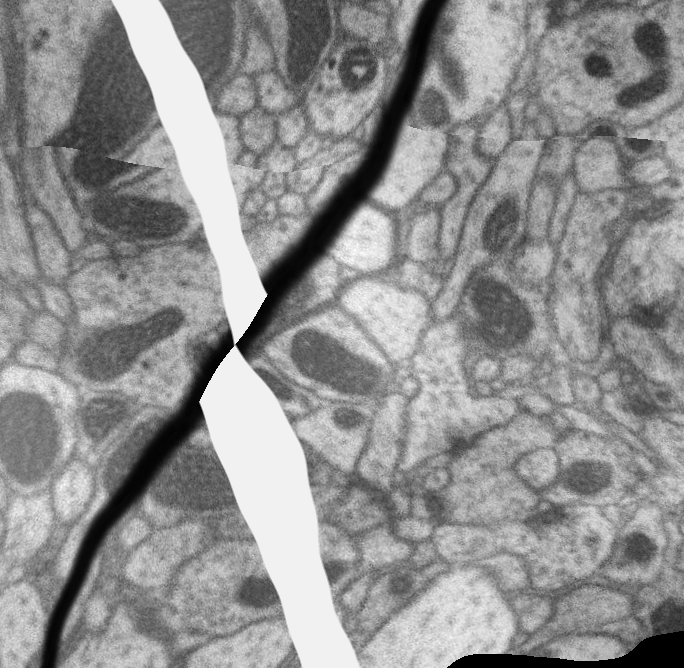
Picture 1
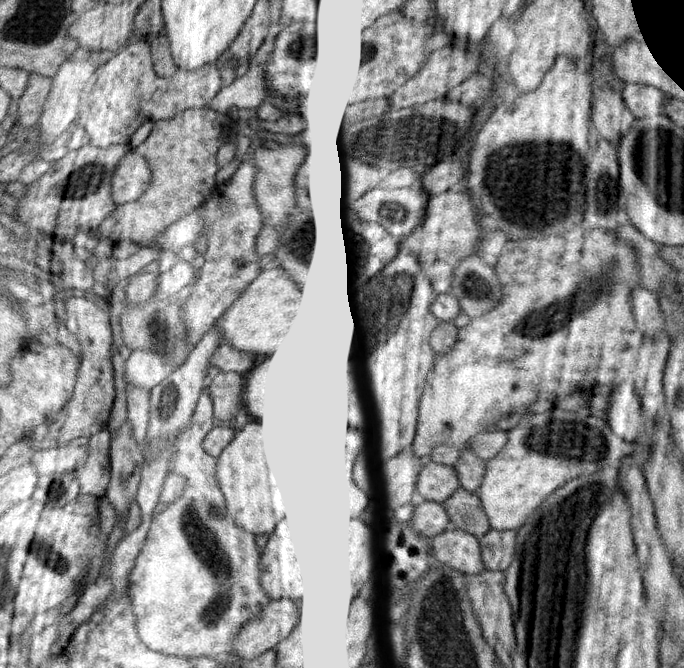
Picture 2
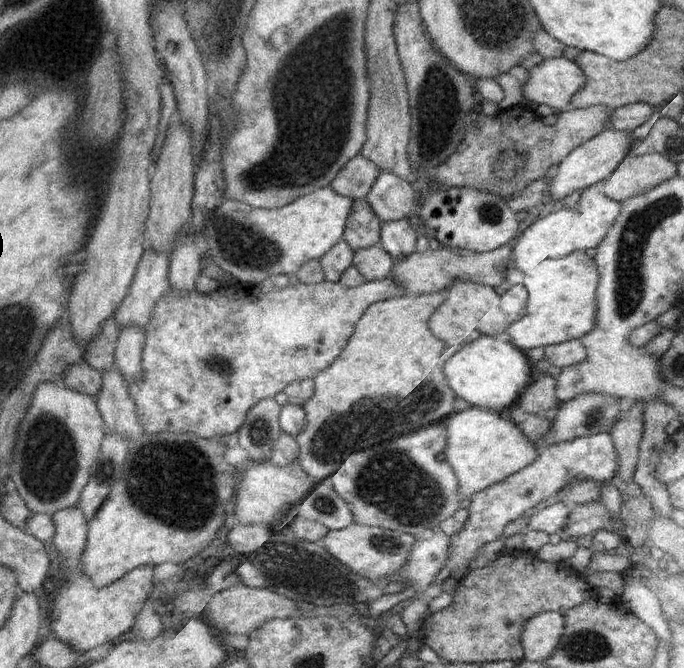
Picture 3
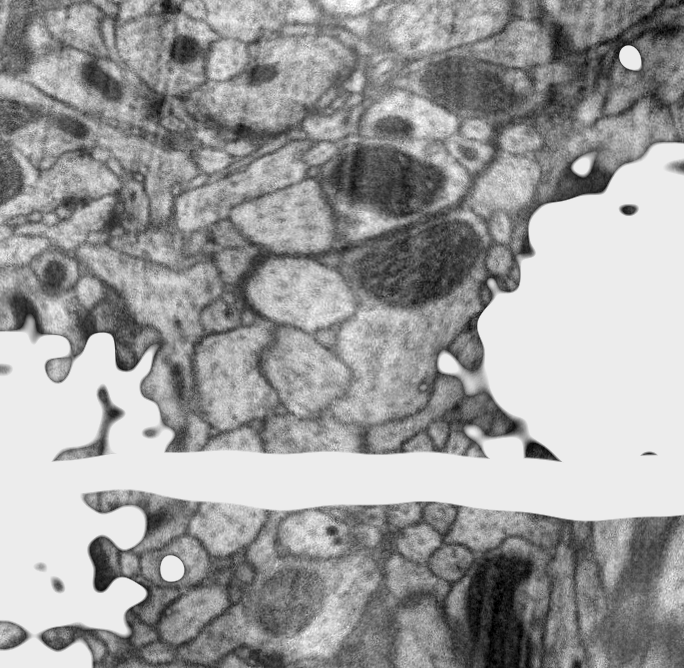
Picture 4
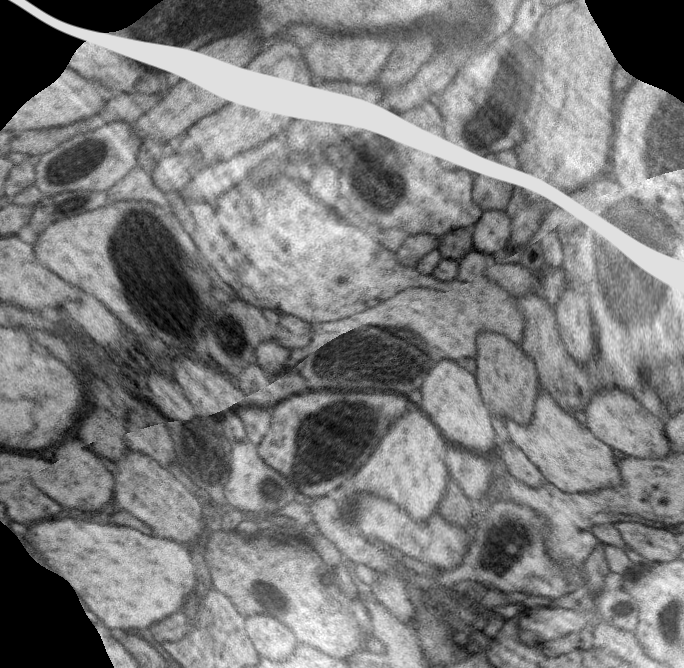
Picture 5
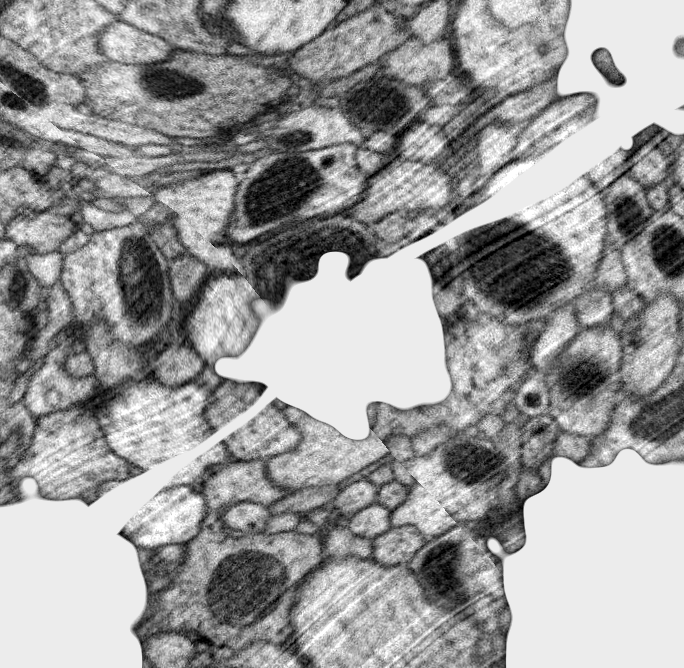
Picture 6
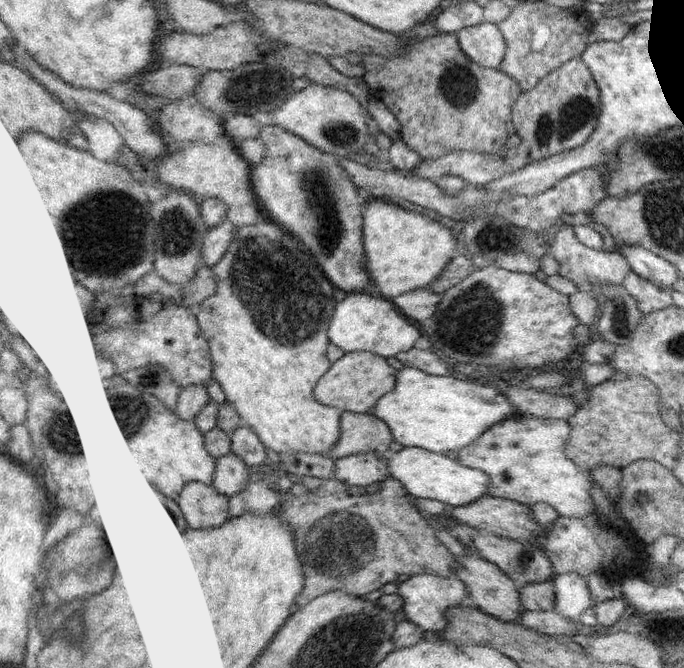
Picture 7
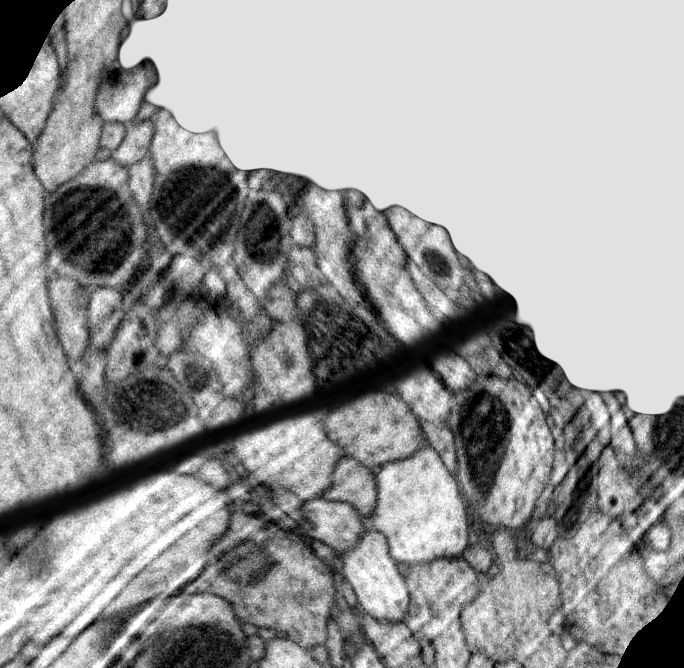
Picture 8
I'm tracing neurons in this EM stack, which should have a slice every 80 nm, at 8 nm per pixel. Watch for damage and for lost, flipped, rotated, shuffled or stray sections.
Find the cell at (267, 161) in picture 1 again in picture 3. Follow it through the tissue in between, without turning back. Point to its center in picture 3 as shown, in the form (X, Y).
(373, 263)

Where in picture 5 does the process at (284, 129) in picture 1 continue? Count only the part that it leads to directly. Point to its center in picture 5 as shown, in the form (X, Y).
(473, 266)

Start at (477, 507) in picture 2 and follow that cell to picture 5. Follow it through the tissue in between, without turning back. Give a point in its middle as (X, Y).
(458, 242)

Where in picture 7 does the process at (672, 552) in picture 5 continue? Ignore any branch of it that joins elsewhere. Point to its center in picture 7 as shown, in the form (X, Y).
(546, 405)

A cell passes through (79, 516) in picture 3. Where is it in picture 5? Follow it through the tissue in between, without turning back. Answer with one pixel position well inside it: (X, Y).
(12, 217)

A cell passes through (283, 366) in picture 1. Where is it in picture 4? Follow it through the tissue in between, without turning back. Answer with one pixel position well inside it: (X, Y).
(385, 180)

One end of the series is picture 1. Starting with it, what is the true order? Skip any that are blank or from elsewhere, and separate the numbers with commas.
1, 2, 3, 4, 5, 6, 7, 8

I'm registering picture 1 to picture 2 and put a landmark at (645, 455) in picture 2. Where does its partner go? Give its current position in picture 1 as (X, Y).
(56, 199)

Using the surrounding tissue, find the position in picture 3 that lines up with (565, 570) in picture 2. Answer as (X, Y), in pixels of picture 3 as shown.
(299, 124)

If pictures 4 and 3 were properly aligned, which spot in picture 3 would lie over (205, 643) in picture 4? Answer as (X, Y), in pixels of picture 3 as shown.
(593, 128)

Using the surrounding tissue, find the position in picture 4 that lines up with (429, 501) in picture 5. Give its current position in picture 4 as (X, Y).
(228, 215)

